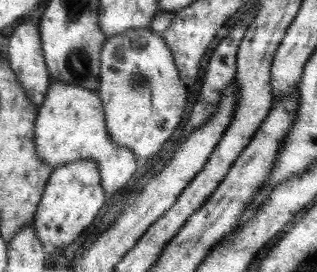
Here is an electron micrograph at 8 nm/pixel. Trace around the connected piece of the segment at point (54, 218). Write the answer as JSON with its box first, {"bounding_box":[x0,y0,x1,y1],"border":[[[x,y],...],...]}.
{"bounding_box":[32,159,105,254],"border":[[[79,159],[53,169],[32,221],[44,249],[52,254],[63,253],[95,221],[105,203],[104,195],[99,165],[95,161]]]}

